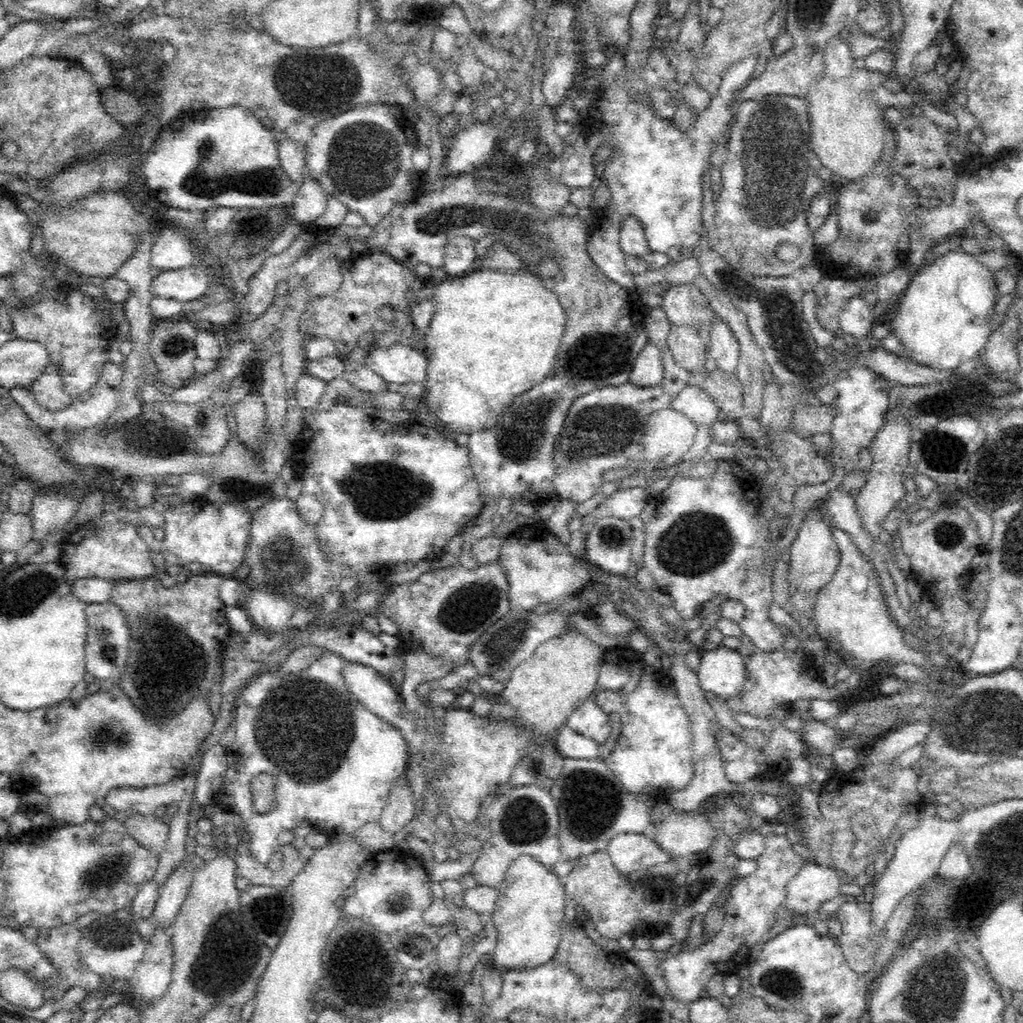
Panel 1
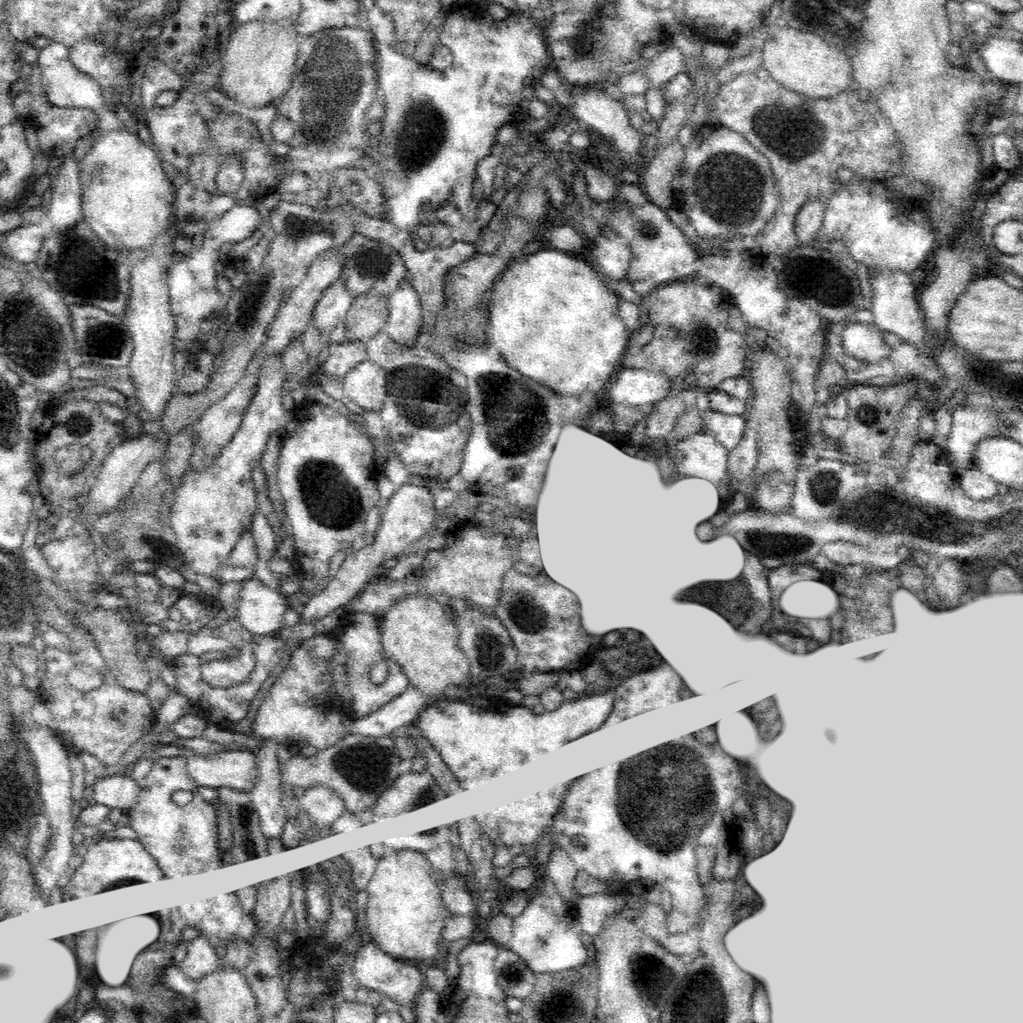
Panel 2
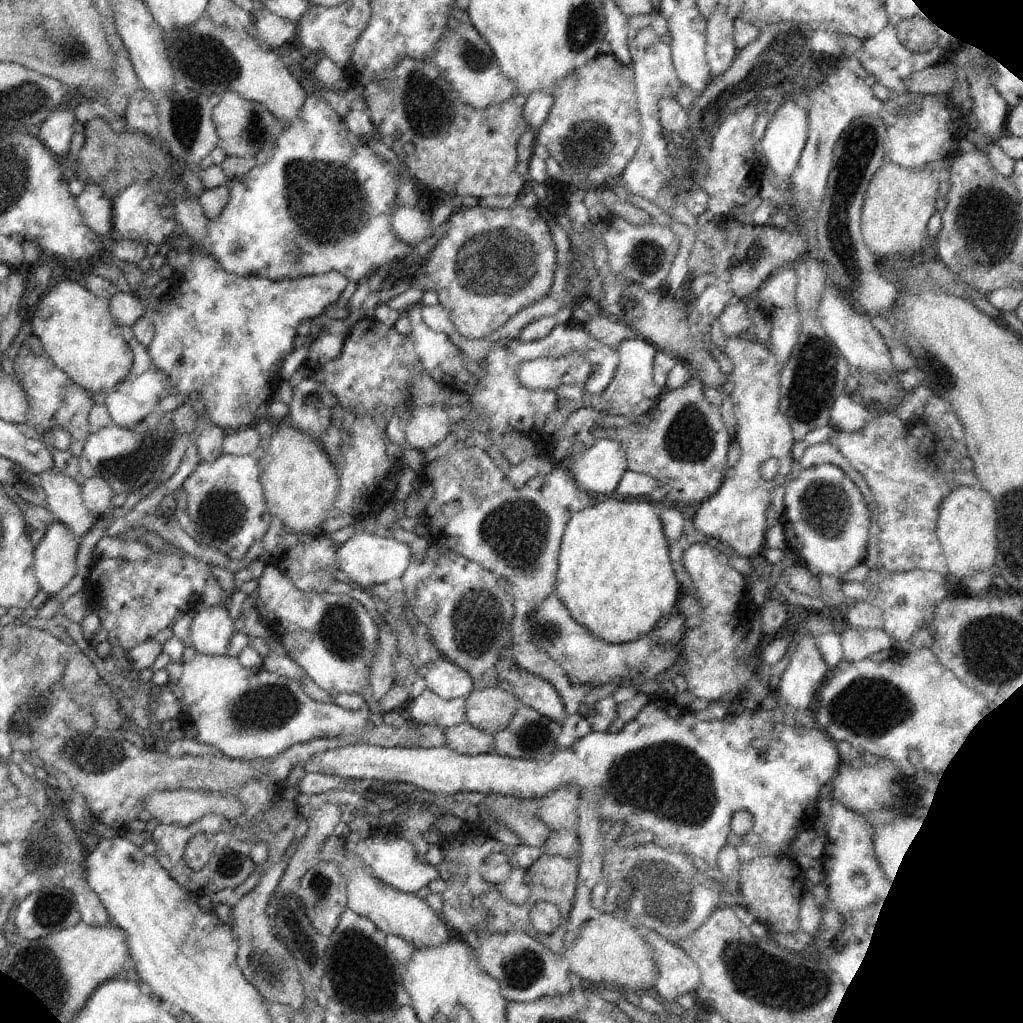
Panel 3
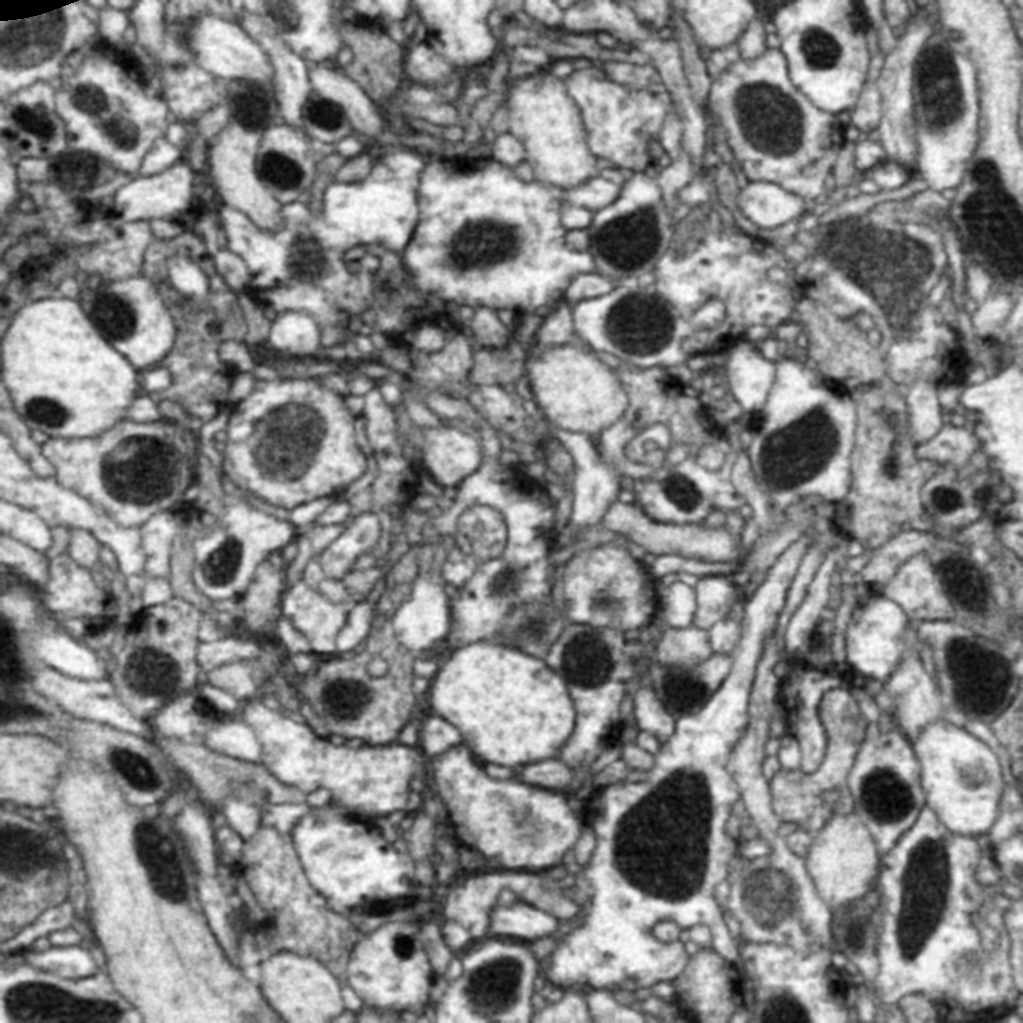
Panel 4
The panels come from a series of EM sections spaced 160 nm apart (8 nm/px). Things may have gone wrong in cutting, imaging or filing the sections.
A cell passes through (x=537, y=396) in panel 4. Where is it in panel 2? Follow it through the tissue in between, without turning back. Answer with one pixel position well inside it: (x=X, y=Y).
(x=417, y=633)

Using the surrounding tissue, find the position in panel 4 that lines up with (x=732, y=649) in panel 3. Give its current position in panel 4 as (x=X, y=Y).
(x=512, y=839)

